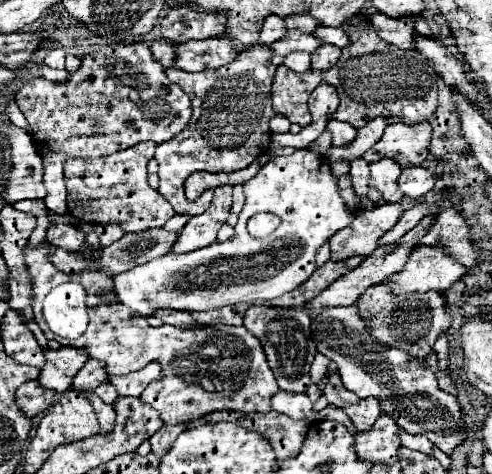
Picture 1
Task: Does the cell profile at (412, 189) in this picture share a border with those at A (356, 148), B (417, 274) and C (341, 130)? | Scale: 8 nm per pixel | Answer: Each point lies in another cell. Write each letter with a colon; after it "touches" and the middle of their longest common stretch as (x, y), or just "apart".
A: apart
B: apart
C: apart

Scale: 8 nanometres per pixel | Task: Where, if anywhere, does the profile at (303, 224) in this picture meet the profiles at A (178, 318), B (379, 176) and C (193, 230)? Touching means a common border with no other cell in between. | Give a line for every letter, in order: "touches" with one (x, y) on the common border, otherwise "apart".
A: touches (172, 309)
B: apart
C: touches (194, 250)

